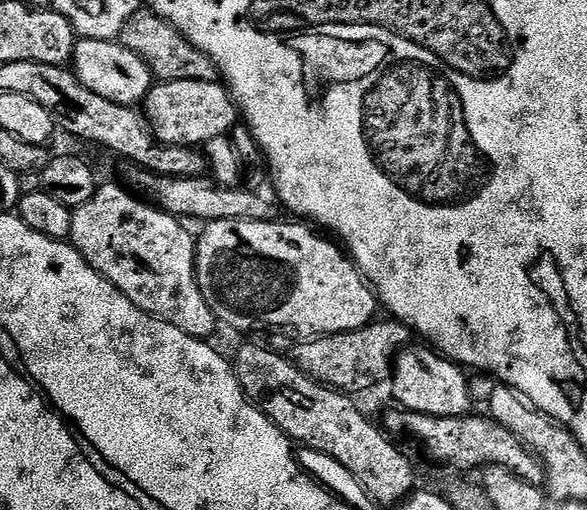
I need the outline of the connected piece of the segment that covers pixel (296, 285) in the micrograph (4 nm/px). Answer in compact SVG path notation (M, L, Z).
M215 221L204 224L205 232L196 236L199 289L218 324L304 341L374 322L379 300L352 258L336 242L320 239L304 222L277 222Z

